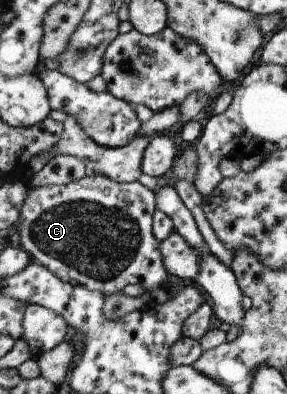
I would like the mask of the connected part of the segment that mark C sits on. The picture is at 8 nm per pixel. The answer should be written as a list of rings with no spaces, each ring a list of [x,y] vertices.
[[[94,174],[93,176],[86,176],[79,180],[74,180],[69,184],[34,186],[31,182],[27,184],[28,191],[21,209],[21,218],[19,219],[19,233],[20,247],[25,249],[32,257],[32,261],[40,262],[43,266],[49,268],[62,281],[75,286],[87,287],[90,291],[99,291],[104,295],[112,295],[112,293],[123,292],[128,285],[141,285],[148,294],[152,293],[158,288],[168,287],[175,279],[169,275],[169,270],[163,262],[163,255],[161,252],[161,242],[157,235],[153,232],[153,215],[157,210],[157,195],[153,190],[148,189],[140,183],[135,182],[119,182],[118,180],[110,179],[110,176],[102,174]]]

